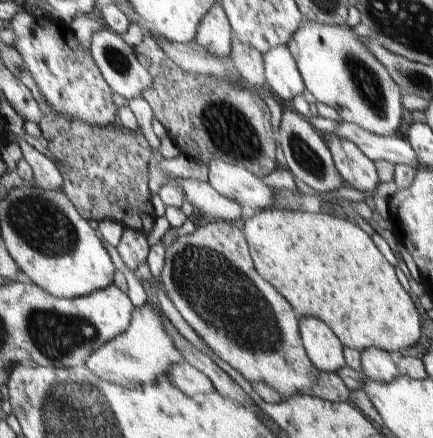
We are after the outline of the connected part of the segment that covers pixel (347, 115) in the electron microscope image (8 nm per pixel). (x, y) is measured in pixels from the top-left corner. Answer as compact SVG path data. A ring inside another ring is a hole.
M309 20L287 44L307 90L316 101L330 106L341 122L351 122L365 131L380 136L396 136L392 131L400 123L400 93L391 75L364 46L352 27Z

